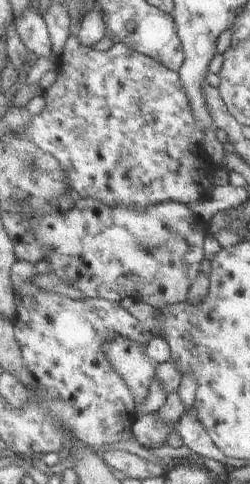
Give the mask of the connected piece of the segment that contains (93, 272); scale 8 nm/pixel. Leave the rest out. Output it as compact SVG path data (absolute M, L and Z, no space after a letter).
M81 197L73 207L68 213L38 213L30 223L40 225L28 225L44 247L44 260L60 279L72 283L87 299L100 298L120 303L124 297L130 297L134 302L143 301L156 308L188 301L192 283L201 274L200 265L207 257L205 243L209 230L207 222L194 217L191 206L168 201L148 209L136 209Z

